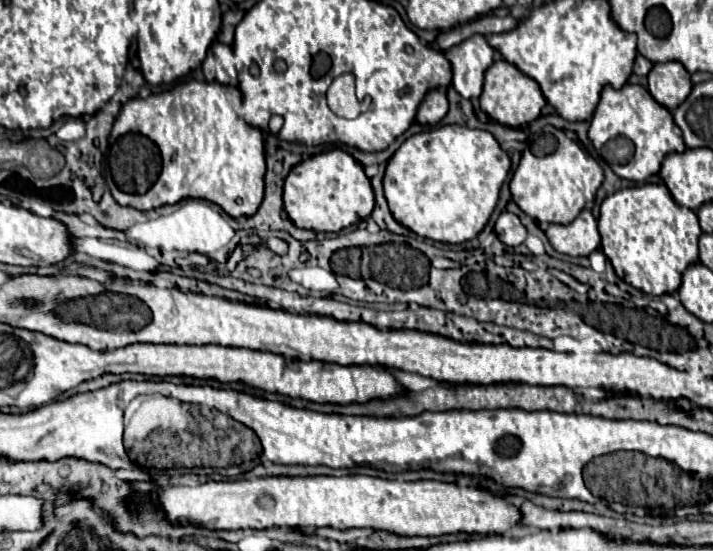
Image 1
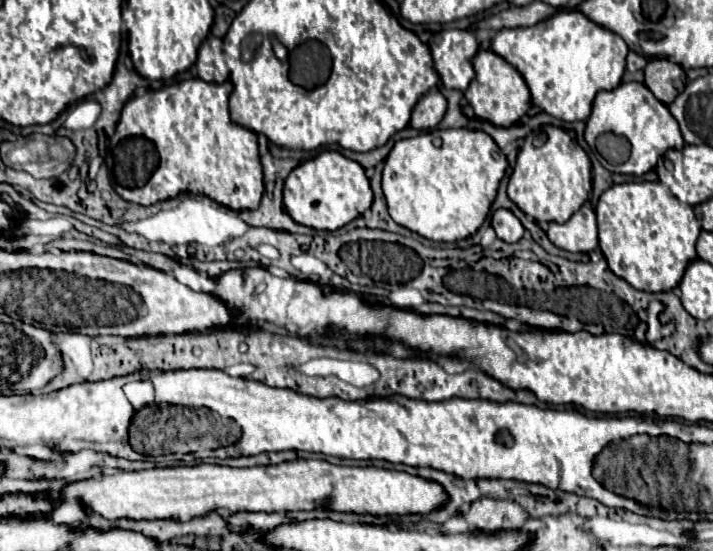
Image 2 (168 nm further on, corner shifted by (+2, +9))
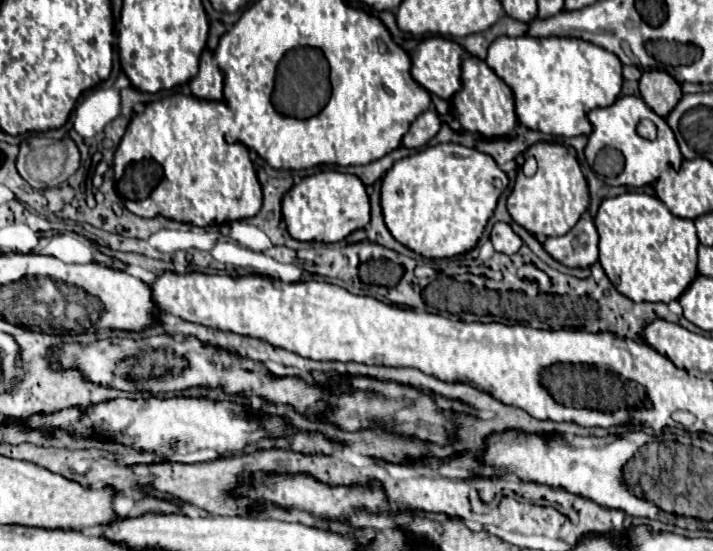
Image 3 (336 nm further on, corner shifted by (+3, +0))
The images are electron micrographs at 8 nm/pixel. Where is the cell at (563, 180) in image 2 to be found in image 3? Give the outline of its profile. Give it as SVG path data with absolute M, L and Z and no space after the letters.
M534 143L528 151L536 157L538 171L532 177L526 177L522 171L518 171L514 189L506 201L508 213L518 225L526 227L534 235L566 235L590 203L588 183L580 171L576 155L572 149L560 143Z

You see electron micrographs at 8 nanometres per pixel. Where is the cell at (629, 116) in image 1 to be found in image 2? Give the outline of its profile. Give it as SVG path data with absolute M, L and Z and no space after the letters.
M627 82L615 90L599 92L595 96L585 128L585 140L609 162L603 164L609 172L633 176L653 170L667 150L681 150L685 146L677 120L669 114L667 106L659 102L645 84L639 82Z

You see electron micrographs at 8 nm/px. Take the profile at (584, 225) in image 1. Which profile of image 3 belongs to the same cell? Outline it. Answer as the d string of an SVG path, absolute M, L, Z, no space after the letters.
M580 219L566 235L548 237L544 249L566 267L590 267L598 261L598 231L592 219Z

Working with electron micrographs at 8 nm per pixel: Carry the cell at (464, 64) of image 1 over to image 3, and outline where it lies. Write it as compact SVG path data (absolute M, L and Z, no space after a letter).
M428 37L412 51L412 77L430 93L438 95L440 99L452 99L454 93L460 91L460 65L462 65L464 49L446 37Z

